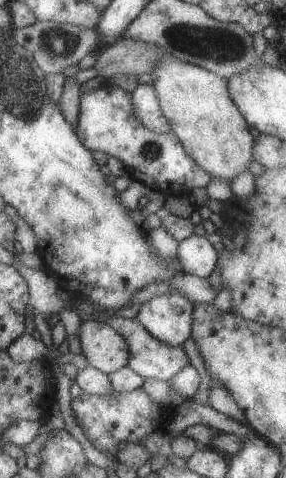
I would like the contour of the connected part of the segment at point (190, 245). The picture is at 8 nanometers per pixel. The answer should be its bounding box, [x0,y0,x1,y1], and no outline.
[178,233,220,277]

